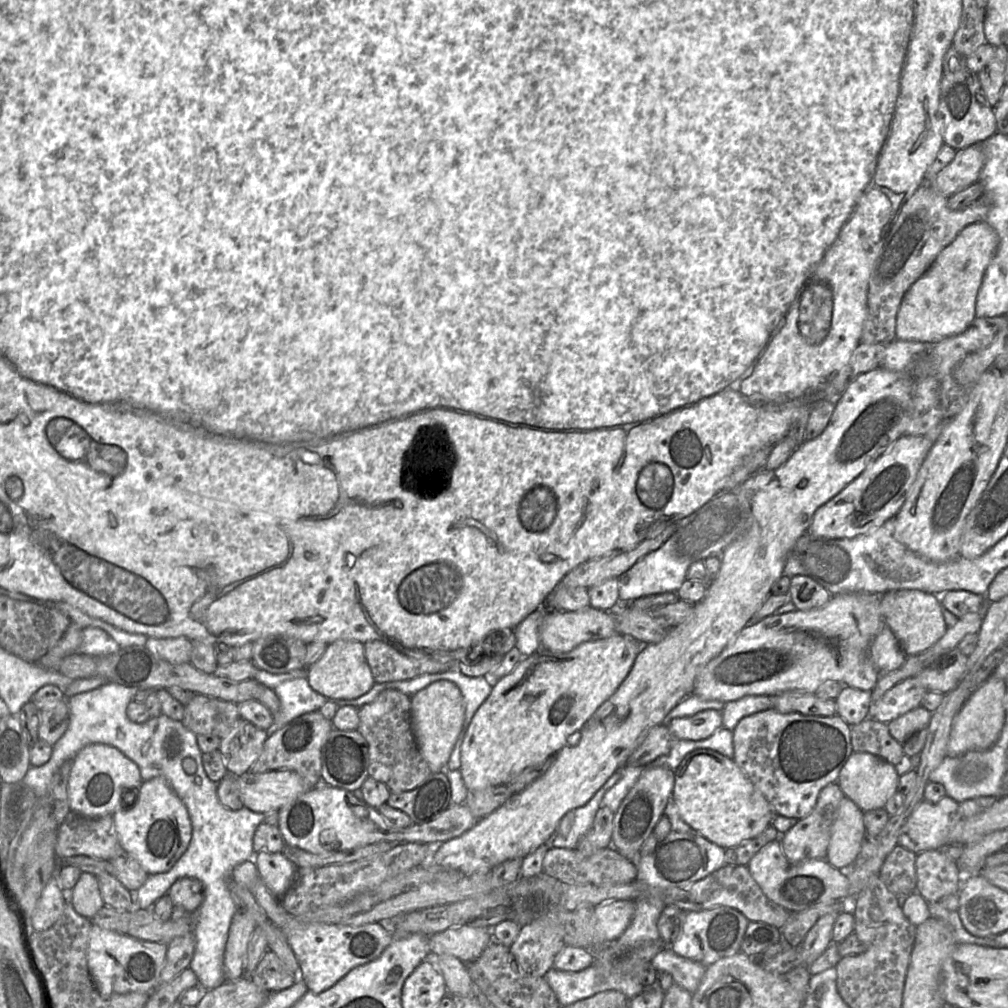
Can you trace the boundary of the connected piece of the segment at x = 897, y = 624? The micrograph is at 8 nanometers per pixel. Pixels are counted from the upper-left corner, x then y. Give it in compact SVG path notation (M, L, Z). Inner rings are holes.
M917 589L891 590L881 594L881 614L907 656L918 655L934 645L947 631L940 596Z

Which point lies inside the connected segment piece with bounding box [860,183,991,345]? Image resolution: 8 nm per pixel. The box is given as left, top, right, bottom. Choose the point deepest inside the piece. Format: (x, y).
(925, 225)

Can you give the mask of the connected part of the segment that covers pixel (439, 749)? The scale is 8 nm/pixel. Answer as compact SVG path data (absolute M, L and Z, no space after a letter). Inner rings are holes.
M438 680L414 694L410 702L411 728L423 758L432 773L446 770L465 718L460 689L451 681Z

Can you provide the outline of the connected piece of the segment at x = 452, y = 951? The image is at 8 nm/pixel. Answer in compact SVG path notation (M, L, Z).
M461 925L429 936L430 956L451 955L465 964L474 962L492 940L492 929Z

